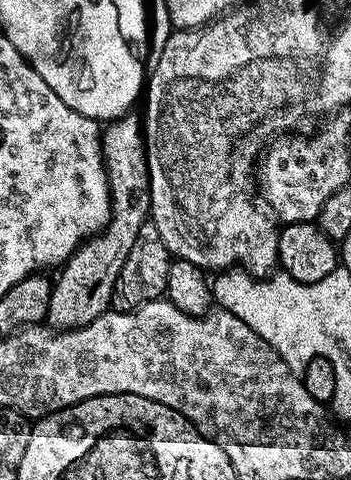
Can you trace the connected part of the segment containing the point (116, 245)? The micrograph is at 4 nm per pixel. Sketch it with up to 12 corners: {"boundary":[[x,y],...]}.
{"boundary":[[140,116],[104,126],[113,210],[56,274],[47,321],[82,329],[110,312],[150,220]]}

